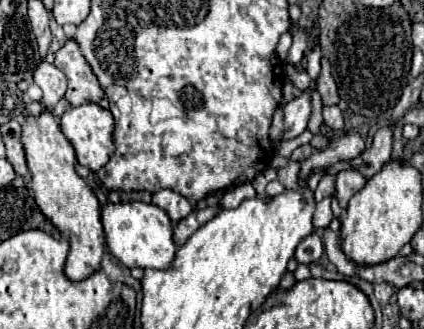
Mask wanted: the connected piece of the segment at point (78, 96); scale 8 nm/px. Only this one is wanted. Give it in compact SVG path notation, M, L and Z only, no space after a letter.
M67 40L63 48L55 52L55 66L65 72L69 88L65 98L71 102L71 106L95 102L99 104L105 98L105 92L93 74L89 62L79 50L79 44L75 40Z

